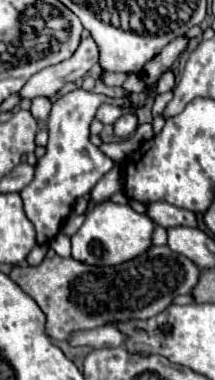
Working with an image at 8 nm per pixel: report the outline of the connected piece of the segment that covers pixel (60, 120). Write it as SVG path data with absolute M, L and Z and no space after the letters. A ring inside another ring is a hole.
M80 88L62 94L60 100L52 104L52 114L48 120L50 138L46 144L46 154L38 158L32 182L20 190L26 216L32 220L36 228L38 244L48 244L60 232L62 224L72 212L72 204L76 202L76 198L88 194L94 188L94 184L114 166L114 160L110 160L98 146L90 142L88 132L88 126L94 120L98 106L104 102L116 102L120 106L126 104L124 100L112 100L102 94L86 92Z

